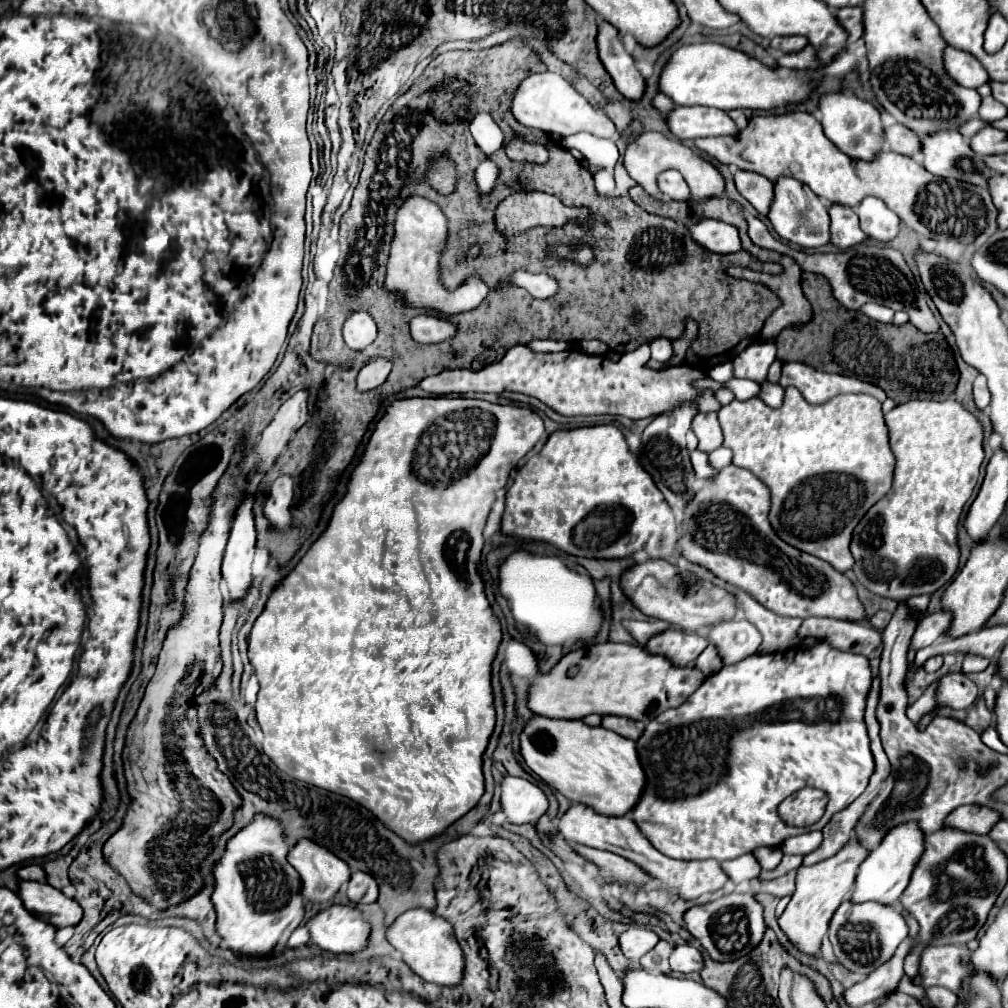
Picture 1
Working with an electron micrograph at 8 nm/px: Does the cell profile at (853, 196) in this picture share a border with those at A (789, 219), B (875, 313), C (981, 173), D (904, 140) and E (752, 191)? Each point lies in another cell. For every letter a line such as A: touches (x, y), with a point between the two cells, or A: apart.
A: touches (803, 183)
B: apart
C: touches (950, 177)
D: touches (903, 154)
E: touches (757, 173)

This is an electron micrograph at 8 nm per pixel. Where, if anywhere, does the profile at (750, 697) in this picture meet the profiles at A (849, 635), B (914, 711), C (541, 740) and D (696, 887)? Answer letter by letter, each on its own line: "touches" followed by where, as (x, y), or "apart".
A: touches (843, 650)
B: apart
C: touches (644, 777)
D: touches (664, 853)

